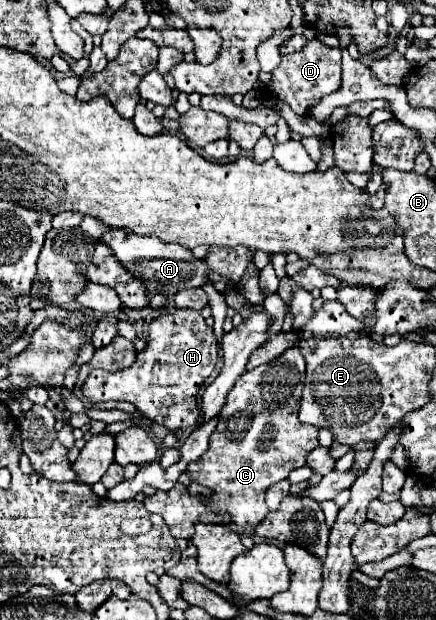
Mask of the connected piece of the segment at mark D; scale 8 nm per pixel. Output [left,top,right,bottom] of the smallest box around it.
[265,38,341,116]

